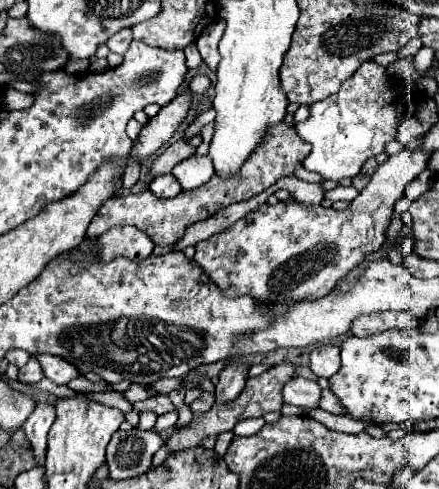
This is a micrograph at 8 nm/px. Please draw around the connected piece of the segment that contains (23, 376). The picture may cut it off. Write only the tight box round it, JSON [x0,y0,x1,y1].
[18,356,44,384]

